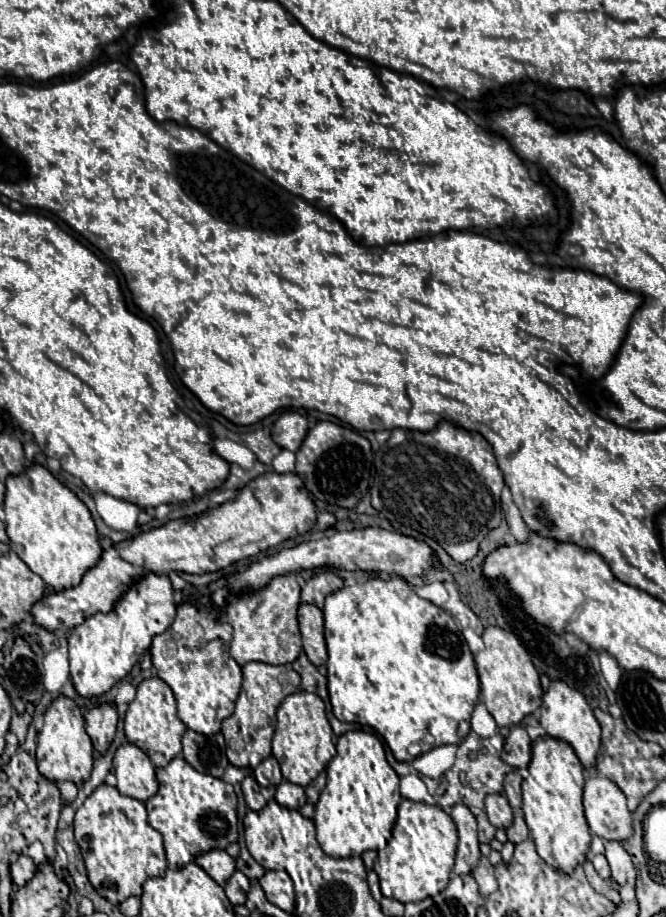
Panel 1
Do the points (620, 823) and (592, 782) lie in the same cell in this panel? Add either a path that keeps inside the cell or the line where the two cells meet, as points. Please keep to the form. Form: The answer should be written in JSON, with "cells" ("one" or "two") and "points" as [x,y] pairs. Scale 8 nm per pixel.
{"cells":"one","points":[[602,788]]}

